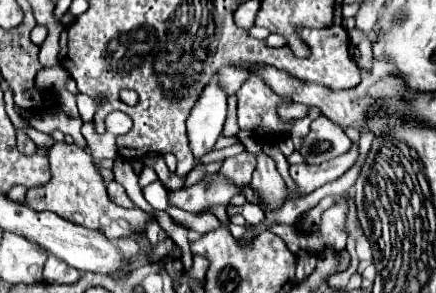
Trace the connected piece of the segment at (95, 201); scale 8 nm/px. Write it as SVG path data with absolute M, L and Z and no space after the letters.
M54 143L54 147L48 151L48 159L50 159L52 179L48 185L28 189L28 195L26 195L28 207L38 209L38 211L52 211L70 223L102 231L108 239L130 237L136 231L144 229L146 221L152 219L152 215L144 213L138 207L124 209L124 207L114 205L108 199L104 179L96 171L96 165L92 163L92 157L88 155L86 149L78 145L68 145L68 143Z

